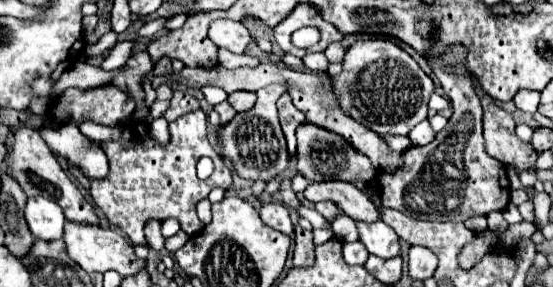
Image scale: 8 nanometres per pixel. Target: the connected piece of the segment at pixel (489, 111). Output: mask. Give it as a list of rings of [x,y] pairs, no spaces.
[[[477,80],[473,81],[473,88],[483,105],[483,135],[487,153],[499,159],[503,165],[511,163],[517,171],[533,169],[537,153],[531,145],[515,137],[513,117],[505,109],[501,109],[495,99],[483,92]]]

